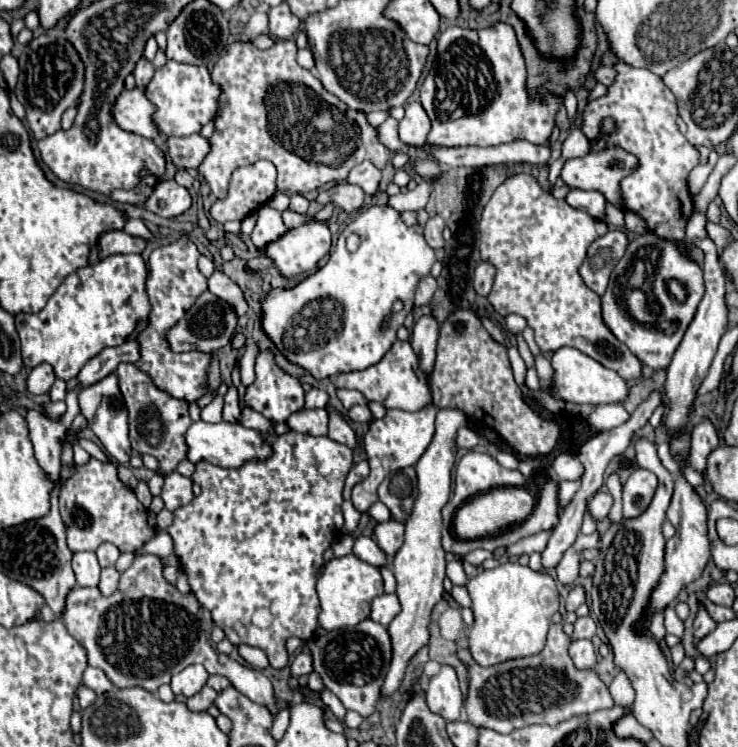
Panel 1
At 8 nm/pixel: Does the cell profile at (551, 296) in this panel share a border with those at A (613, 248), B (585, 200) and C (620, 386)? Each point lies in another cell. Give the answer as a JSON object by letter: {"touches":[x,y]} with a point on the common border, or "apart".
{"A":{"touches":[584,261]},"B":{"touches":[583,210]},"C":{"touches":[594,360]}}

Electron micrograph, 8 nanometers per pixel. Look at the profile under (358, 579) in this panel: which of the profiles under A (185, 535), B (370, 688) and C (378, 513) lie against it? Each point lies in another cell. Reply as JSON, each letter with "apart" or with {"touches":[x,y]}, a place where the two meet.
{"A":{"touches":[319,603]},"B":{"touches":[345,627]},"C":"apart"}

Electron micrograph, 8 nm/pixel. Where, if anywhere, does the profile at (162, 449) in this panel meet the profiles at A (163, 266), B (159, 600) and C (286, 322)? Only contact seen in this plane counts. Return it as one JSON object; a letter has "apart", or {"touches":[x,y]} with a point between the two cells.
{"A":{"touches":[159,388]},"B":"apart","C":"apart"}

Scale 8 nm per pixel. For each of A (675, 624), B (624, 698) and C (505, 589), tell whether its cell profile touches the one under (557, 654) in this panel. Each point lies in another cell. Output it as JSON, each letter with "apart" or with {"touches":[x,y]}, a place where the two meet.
{"A":"apart","B":{"touches":[611,696]},"C":{"touches":[508,659]}}

